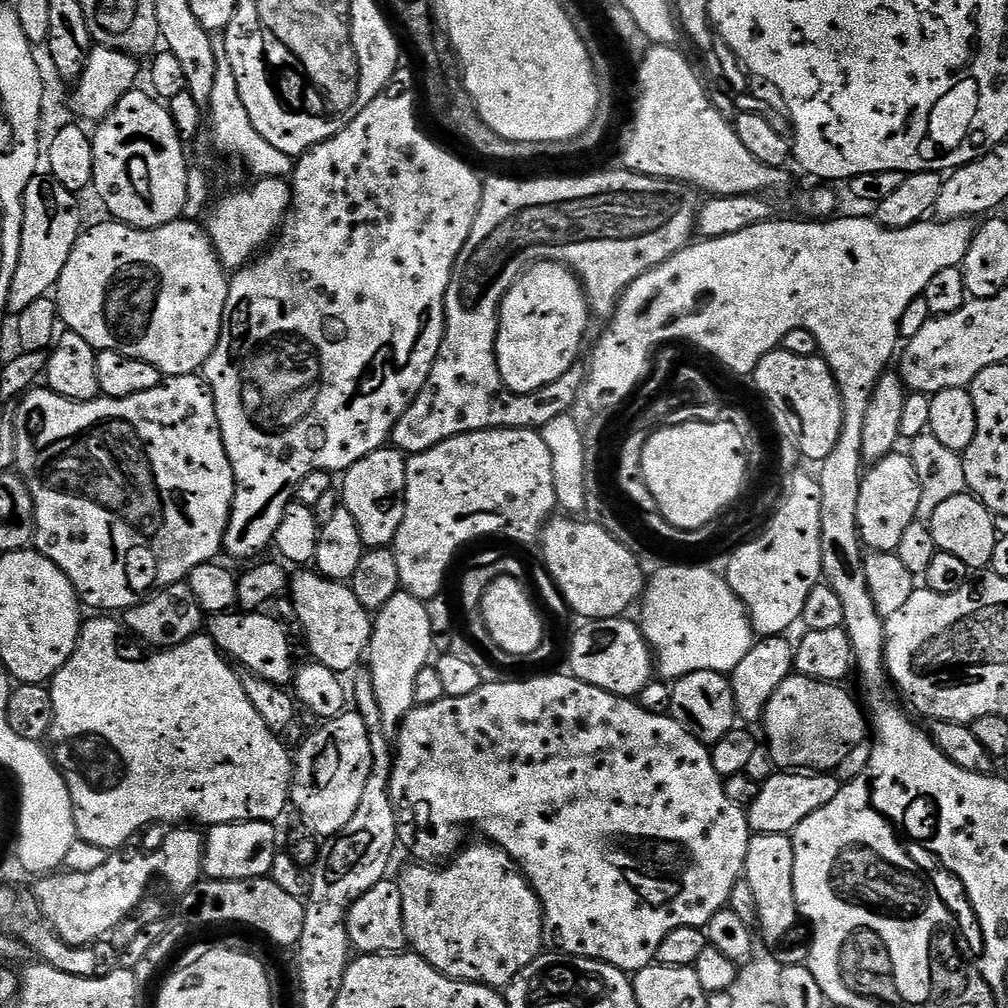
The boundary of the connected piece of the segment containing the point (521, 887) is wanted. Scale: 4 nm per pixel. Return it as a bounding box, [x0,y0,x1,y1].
[398,842,546,990]

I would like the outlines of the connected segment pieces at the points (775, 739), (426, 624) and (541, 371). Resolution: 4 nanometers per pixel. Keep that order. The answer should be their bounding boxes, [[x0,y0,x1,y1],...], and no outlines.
[[762,675,866,773],[366,590,434,733],[496,260,588,396]]

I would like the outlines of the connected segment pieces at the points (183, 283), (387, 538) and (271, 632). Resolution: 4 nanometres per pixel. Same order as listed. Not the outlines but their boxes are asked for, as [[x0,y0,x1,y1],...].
[[54,218,230,377],[342,446,407,549],[205,612,294,686]]

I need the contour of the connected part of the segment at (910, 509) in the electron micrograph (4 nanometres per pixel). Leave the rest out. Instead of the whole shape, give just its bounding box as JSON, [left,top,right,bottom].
[858,452,920,553]

